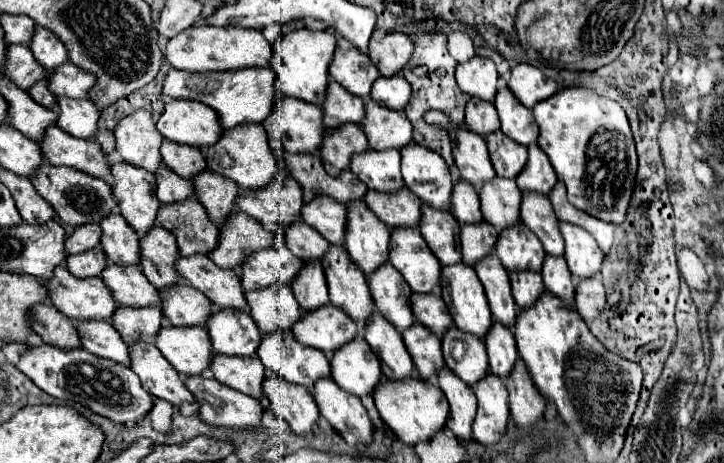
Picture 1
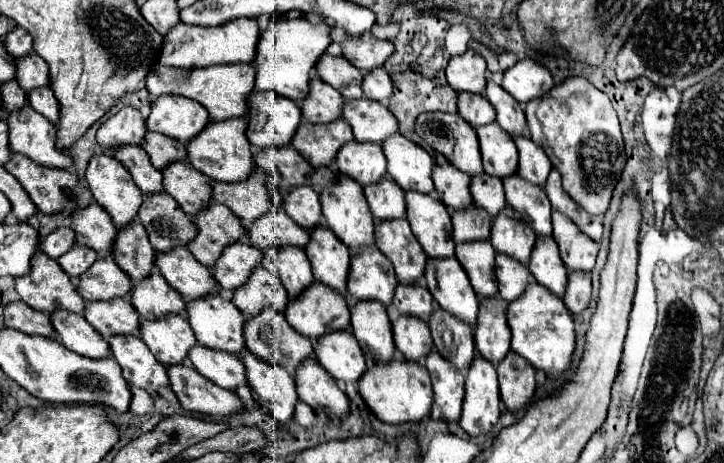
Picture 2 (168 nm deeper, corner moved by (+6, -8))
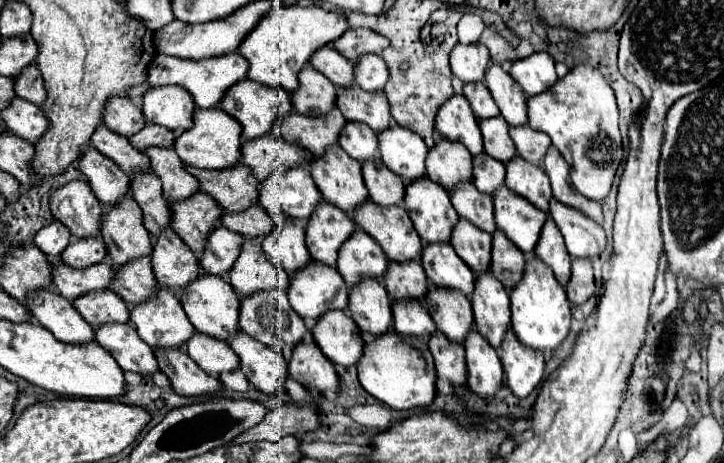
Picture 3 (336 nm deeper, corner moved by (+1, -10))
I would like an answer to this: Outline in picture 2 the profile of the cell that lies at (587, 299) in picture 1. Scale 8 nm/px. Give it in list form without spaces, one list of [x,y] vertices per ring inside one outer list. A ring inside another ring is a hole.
[[[572,272],[568,276],[568,290],[564,294],[564,304],[572,314],[580,314],[588,308],[592,300],[592,284],[590,274],[586,272]]]

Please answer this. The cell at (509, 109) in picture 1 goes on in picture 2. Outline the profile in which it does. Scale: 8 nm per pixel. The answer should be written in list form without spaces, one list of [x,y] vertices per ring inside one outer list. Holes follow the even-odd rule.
[[[488,82],[486,98],[494,106],[496,122],[500,124],[500,128],[504,132],[508,132],[510,136],[524,136],[526,134],[524,108],[520,104],[516,104],[516,100],[512,100],[512,96],[508,96],[508,92],[504,92],[502,86]]]

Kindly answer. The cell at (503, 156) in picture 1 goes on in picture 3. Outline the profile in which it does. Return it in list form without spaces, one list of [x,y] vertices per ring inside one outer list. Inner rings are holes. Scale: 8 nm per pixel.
[[[493,116],[493,118],[483,118],[479,120],[479,128],[483,134],[483,146],[485,152],[501,162],[509,162],[509,158],[513,158],[517,154],[515,144],[509,136],[509,124],[505,122],[505,118],[501,116]]]

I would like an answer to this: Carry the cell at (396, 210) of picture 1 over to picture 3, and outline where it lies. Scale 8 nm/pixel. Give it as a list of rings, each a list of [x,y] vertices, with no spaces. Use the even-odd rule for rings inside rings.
[[[369,160],[363,162],[363,180],[369,190],[369,198],[381,206],[401,206],[403,204],[403,194],[405,194],[405,184],[403,180],[393,174],[383,162]]]

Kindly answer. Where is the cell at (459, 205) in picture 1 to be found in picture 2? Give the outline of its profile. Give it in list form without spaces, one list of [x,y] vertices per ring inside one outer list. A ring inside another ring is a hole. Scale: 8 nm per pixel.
[[[452,164],[434,168],[434,186],[436,186],[436,192],[440,194],[442,202],[450,210],[450,214],[472,206],[470,178],[460,174],[460,170],[452,168]]]

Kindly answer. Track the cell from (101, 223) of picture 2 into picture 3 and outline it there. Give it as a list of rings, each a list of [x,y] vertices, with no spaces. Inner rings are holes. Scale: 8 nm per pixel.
[[[73,180],[57,188],[49,198],[49,208],[51,214],[63,222],[75,238],[99,234],[103,206],[93,196],[85,180]]]

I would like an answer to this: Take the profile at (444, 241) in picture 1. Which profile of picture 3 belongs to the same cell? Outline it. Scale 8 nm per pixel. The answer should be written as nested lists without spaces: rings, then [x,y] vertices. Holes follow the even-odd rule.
[[[427,176],[409,182],[403,206],[423,242],[449,242],[451,228],[459,216],[453,210],[449,192],[439,182],[433,182]]]

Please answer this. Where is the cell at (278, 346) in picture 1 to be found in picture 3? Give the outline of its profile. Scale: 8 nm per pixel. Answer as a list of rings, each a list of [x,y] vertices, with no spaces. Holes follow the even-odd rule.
[[[275,288],[275,290],[259,290],[249,294],[245,300],[241,298],[241,314],[239,314],[239,328],[245,330],[247,334],[251,334],[255,340],[267,344],[273,348],[273,342],[279,342],[279,352],[285,360],[291,358],[291,350],[295,344],[299,344],[301,340],[309,338],[309,330],[303,324],[303,318],[291,308],[289,300],[287,300],[287,290]],[[273,332],[277,334],[277,338],[273,338]]]

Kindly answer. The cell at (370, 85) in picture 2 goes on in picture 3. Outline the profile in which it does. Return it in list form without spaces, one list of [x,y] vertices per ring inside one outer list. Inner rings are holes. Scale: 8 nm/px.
[[[363,54],[363,58],[359,58],[353,64],[353,74],[355,74],[355,82],[367,92],[383,90],[389,78],[385,60],[377,54]]]

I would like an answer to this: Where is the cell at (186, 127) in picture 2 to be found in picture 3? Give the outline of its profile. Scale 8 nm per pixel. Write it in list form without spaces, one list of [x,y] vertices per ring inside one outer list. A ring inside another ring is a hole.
[[[157,86],[149,88],[143,96],[143,116],[173,132],[187,130],[193,124],[195,102],[183,86]]]

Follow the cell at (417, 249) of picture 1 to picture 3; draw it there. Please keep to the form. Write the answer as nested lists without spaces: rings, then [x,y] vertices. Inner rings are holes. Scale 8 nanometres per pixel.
[[[365,200],[353,212],[353,220],[355,220],[357,226],[361,226],[383,248],[383,252],[387,254],[389,260],[409,262],[409,260],[419,260],[421,258],[423,242],[421,242],[417,230],[413,228],[413,222],[411,222],[409,214],[401,206],[377,206],[375,202]]]

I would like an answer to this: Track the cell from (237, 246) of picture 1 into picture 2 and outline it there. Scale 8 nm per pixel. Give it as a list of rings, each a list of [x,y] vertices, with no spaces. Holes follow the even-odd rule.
[[[210,204],[194,218],[194,224],[198,226],[198,236],[188,244],[188,250],[206,268],[216,264],[226,246],[240,242],[246,236],[242,222],[222,204]]]

